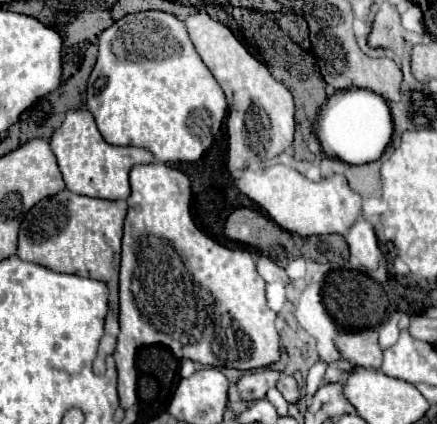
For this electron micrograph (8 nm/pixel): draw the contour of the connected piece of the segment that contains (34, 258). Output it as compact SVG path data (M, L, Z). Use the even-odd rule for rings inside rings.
M61 191L53 197L39 201L23 219L19 231L19 249L17 255L23 261L43 265L57 273L73 273L79 277L91 277L103 281L111 291L109 313L105 319L105 335L99 345L99 353L111 355L117 345L119 335L119 307L117 307L117 289L119 289L119 263L121 263L121 237L123 221L127 215L125 201L105 201L75 195L71 191Z

